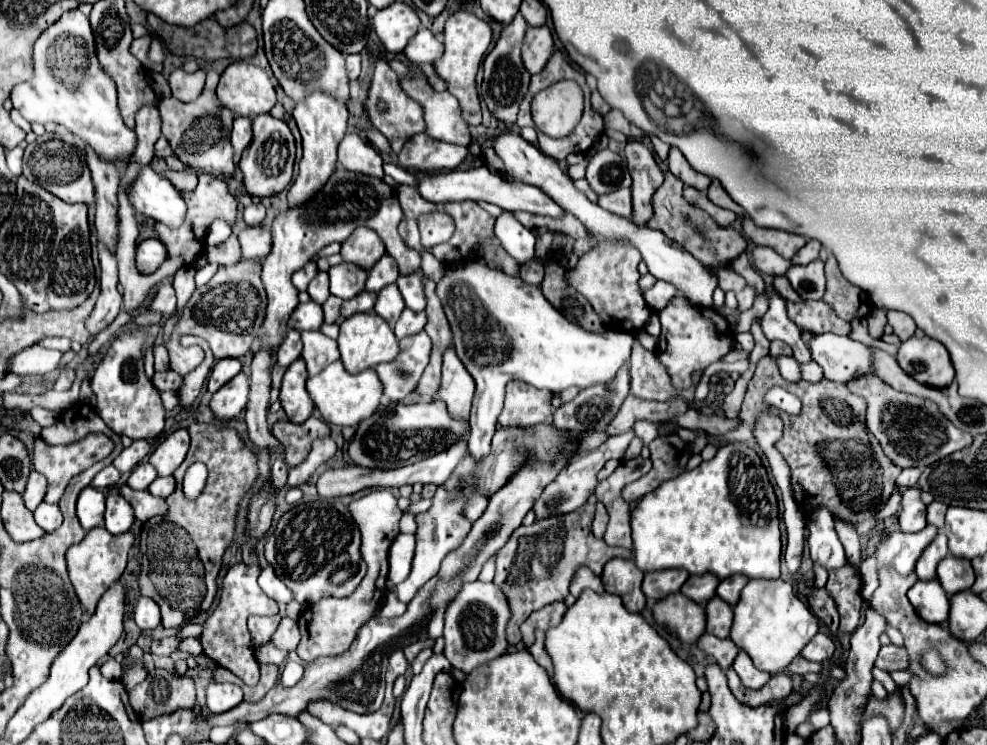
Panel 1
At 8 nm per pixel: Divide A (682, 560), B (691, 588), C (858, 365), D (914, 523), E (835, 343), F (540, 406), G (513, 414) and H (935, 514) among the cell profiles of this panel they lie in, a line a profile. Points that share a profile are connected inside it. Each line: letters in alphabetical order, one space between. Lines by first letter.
A
B
C E
D
F G
H

